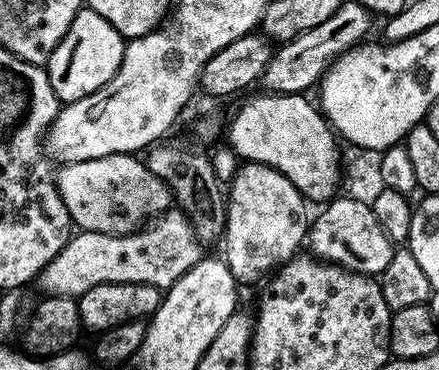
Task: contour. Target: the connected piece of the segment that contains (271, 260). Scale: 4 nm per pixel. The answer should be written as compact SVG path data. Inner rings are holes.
M244 162L239 166L241 168L237 170L232 185L227 185L226 188L222 258L228 263L230 274L234 274L237 285L244 286L254 283L255 280L263 281L269 273L301 251L310 227L310 212L308 216L309 205L304 195L297 190L294 182L290 182L290 178L286 178L278 170L251 162Z

